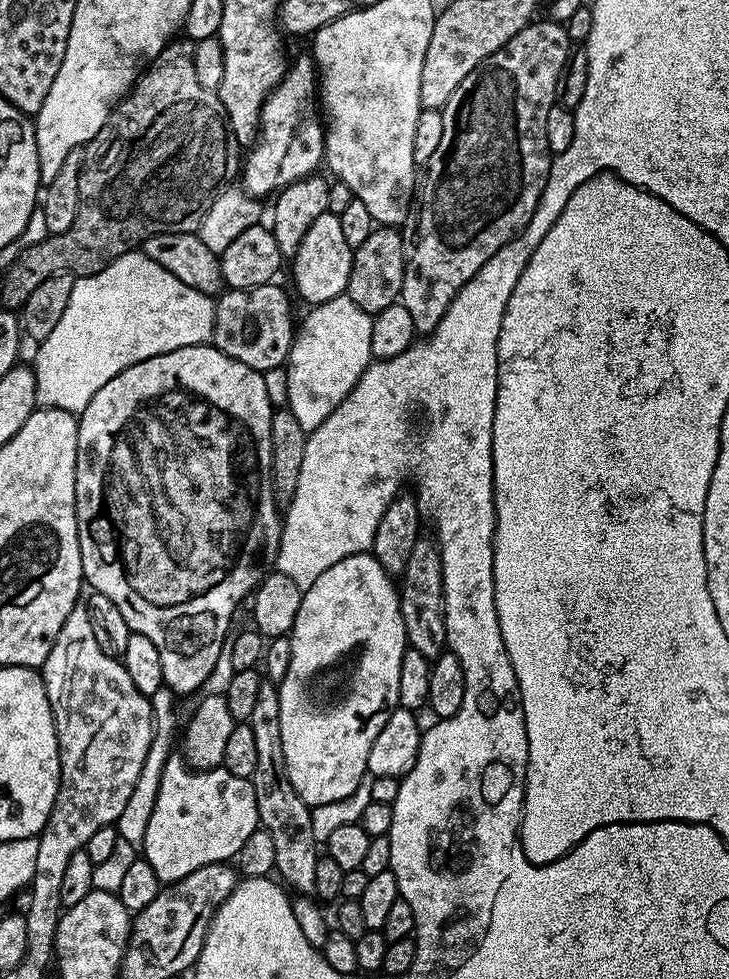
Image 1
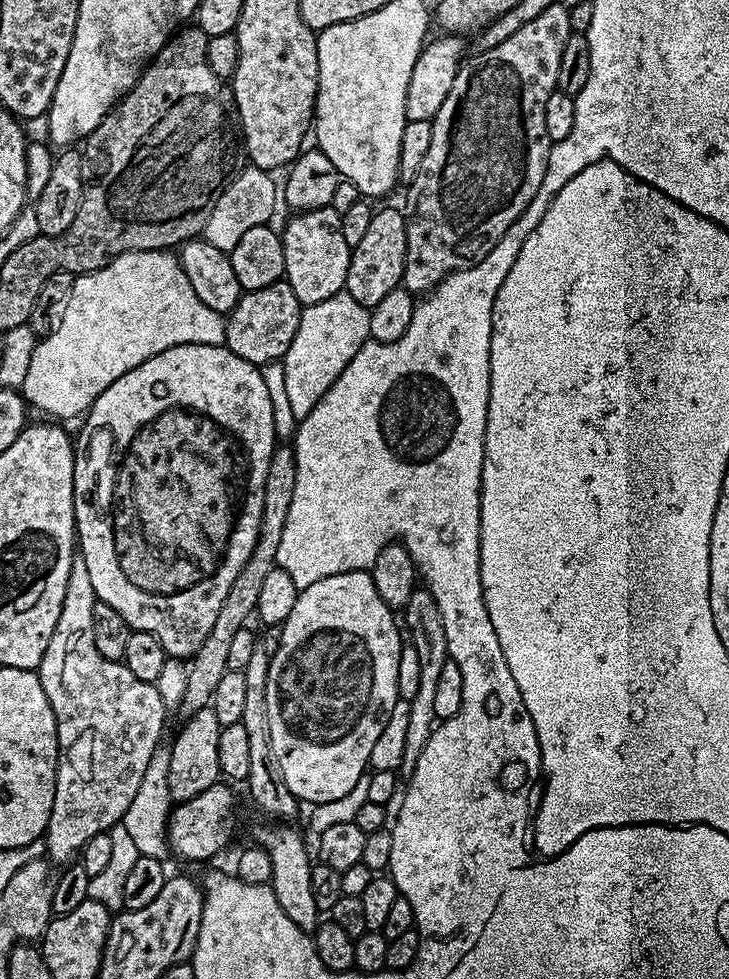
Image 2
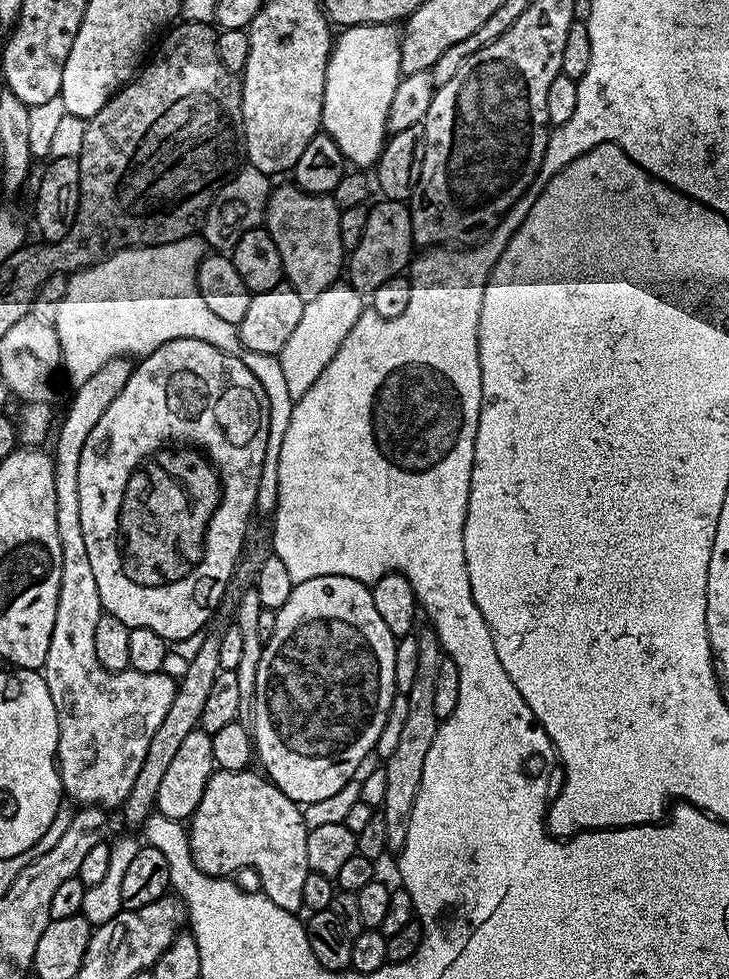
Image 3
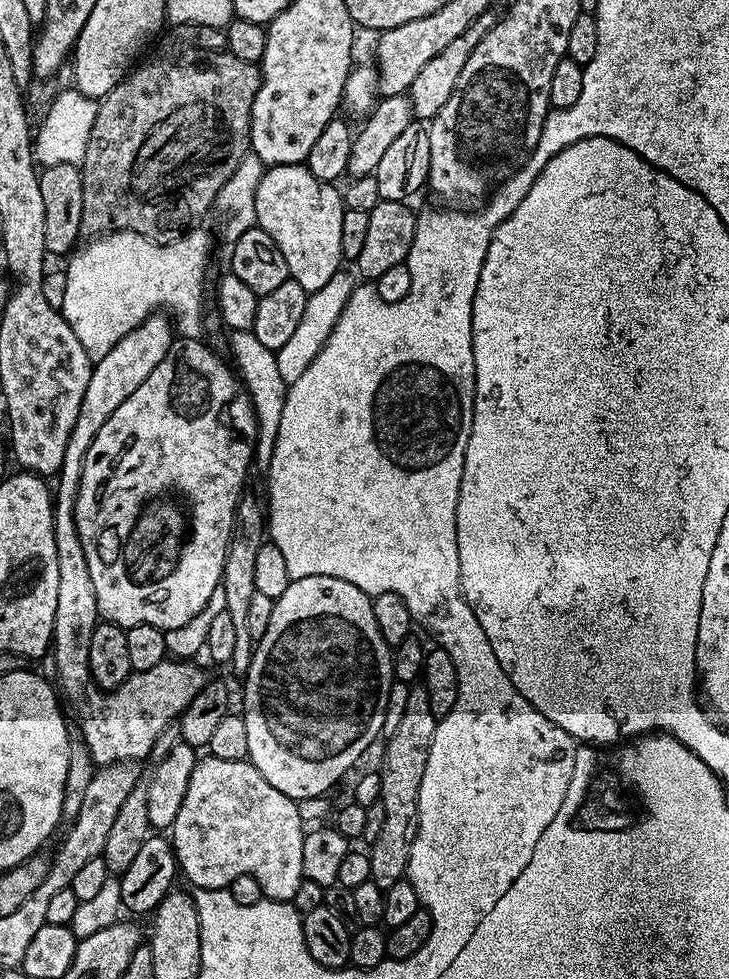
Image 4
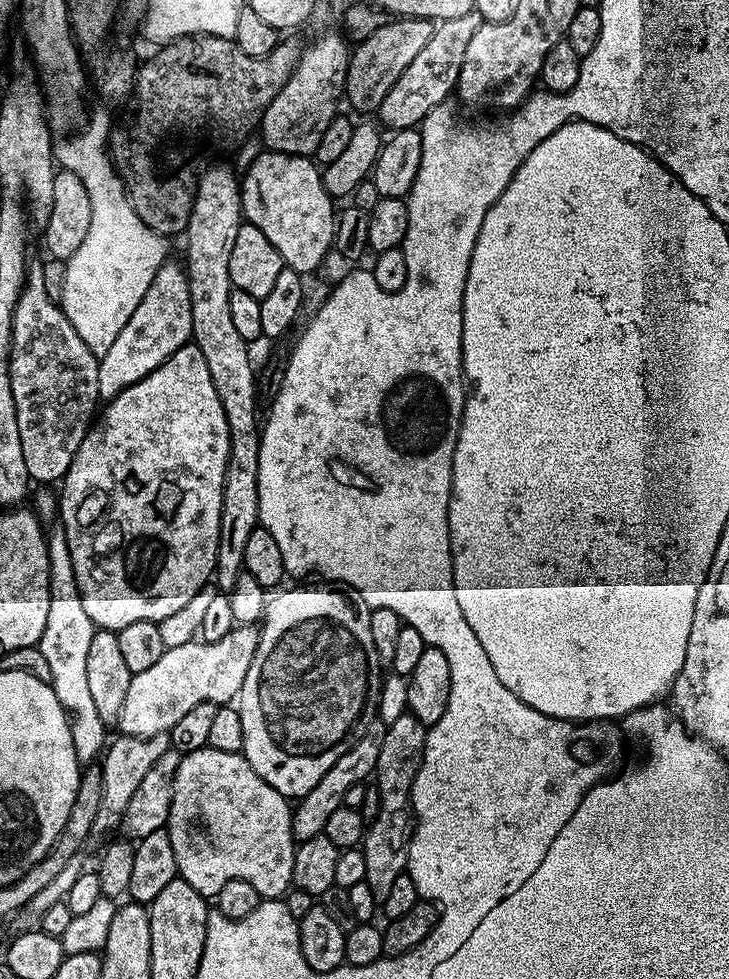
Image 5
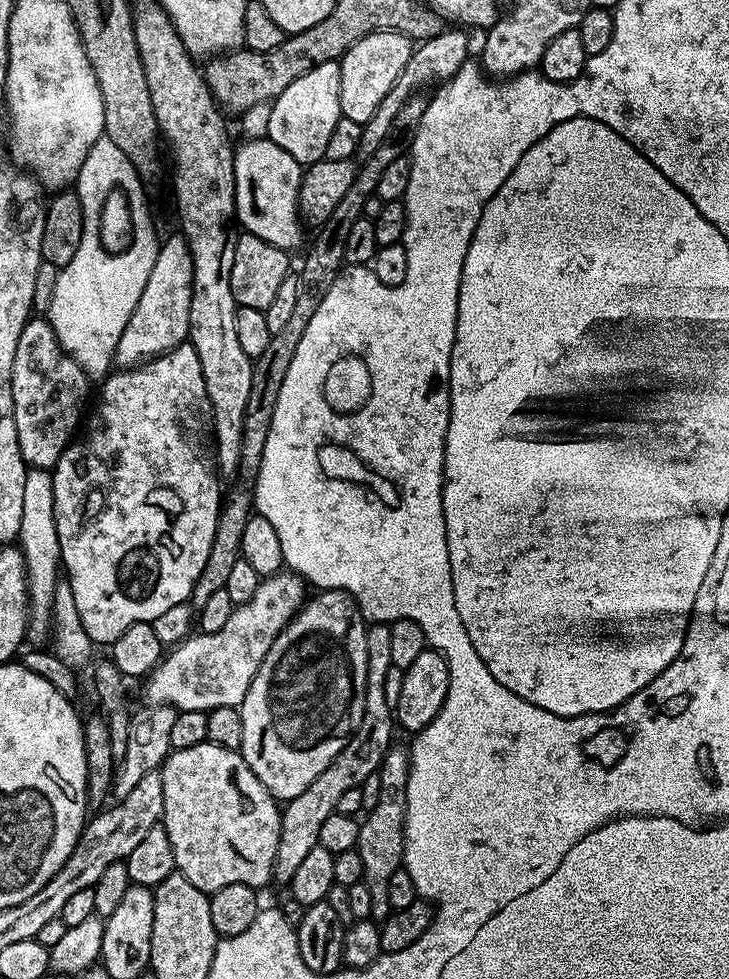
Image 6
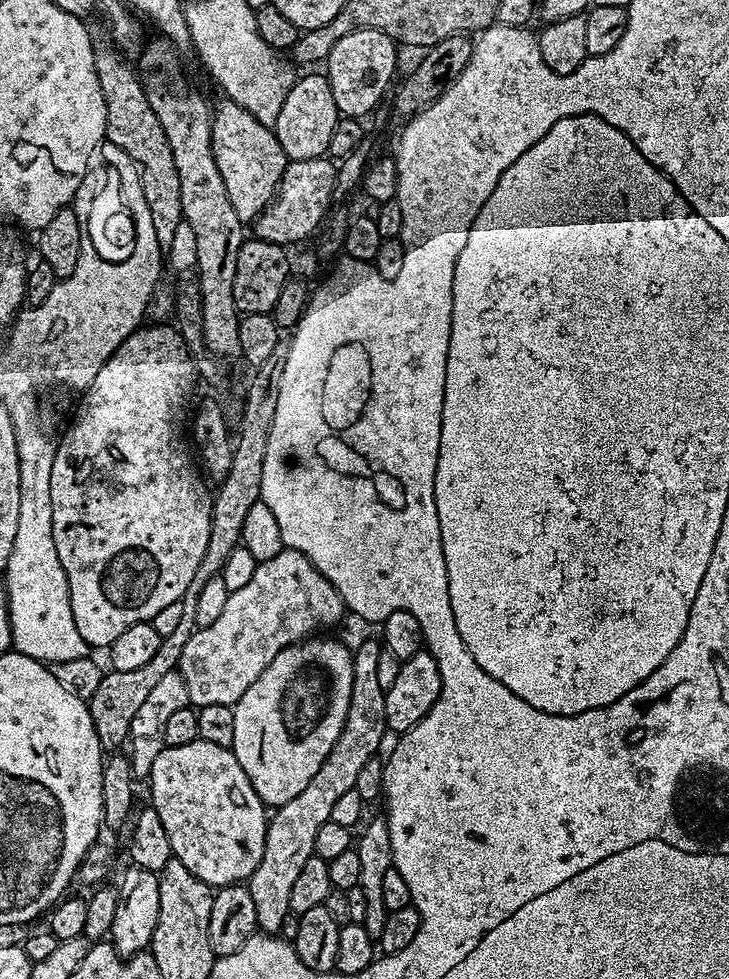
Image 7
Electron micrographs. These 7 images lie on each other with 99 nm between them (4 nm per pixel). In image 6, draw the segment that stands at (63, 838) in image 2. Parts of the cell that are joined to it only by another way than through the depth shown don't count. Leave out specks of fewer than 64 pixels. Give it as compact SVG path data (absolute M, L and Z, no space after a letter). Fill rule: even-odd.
M183 234L168 236L159 241L154 267L150 269L150 278L146 278L146 287L122 338L118 338L115 363L120 368L131 368L145 360L152 360L177 348L188 340L190 322L190 302L192 301L192 283L194 282L194 258L190 254L188 240ZM281 570L273 576L263 577L258 590L254 590L254 598L250 598L250 602L245 604L235 605L229 620L226 621L226 626L222 626L222 630L189 635L161 659L147 677L148 685L144 688L144 696L148 700L145 701L149 705L168 704L171 708L181 712L198 710L209 713L213 708L222 706L239 708L241 702L246 698L246 690L250 686L254 674L258 674L258 666L262 666L262 658L266 658L266 650L270 650L270 646L274 646L274 638L278 638L281 630L304 607L306 603L304 588L306 589L305 581L291 570Z

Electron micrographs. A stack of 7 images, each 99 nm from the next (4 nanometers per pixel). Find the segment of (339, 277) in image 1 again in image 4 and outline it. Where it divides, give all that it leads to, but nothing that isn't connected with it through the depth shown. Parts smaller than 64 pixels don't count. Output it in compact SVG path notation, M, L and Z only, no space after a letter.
M273 164L265 167L255 195L256 224L282 250L291 280L309 294L322 290L342 268L342 214L344 197L332 182L314 178L304 164Z

